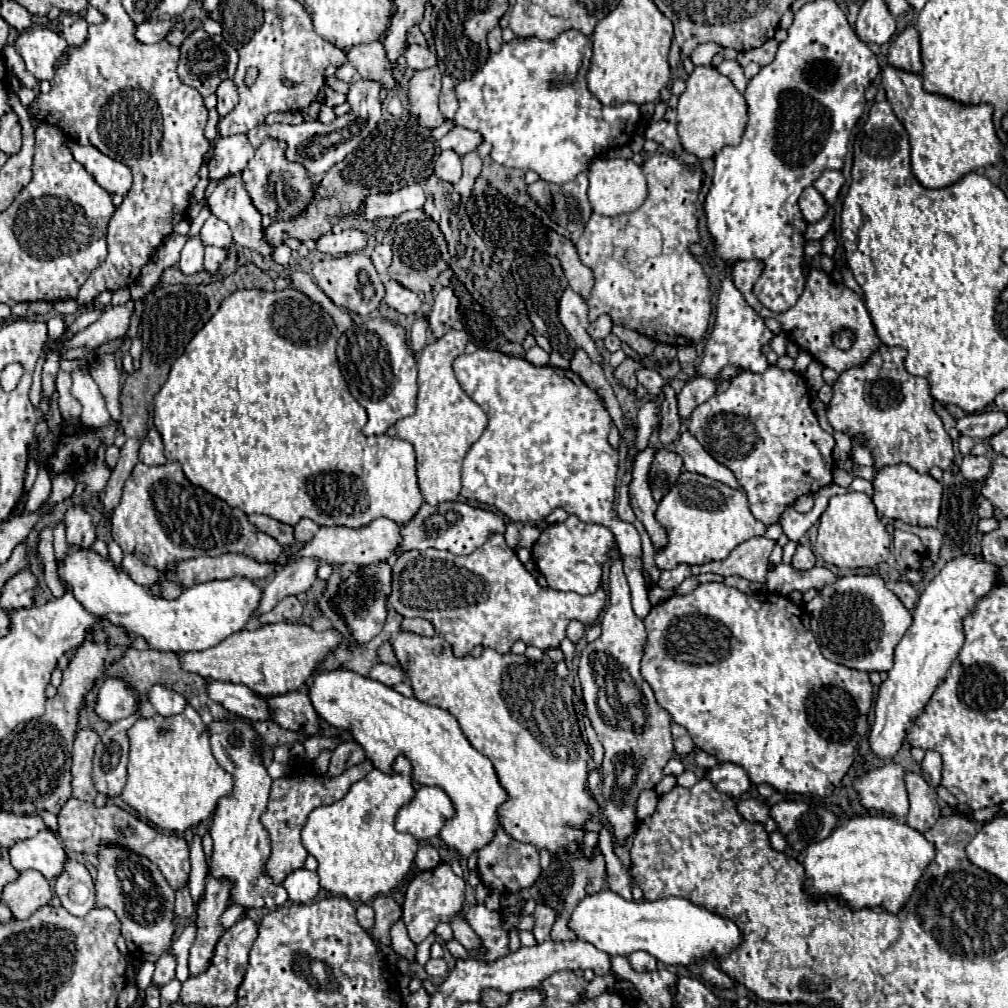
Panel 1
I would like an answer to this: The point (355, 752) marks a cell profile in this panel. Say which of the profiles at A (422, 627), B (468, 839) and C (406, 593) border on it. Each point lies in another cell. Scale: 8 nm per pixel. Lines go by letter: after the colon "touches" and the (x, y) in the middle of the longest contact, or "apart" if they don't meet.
A: apart
B: touches (362, 747)
C: apart

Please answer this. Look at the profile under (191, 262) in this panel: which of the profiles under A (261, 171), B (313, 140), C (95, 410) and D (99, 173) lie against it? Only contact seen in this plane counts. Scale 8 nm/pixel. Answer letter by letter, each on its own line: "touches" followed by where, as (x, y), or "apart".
A: apart
B: apart
C: apart
D: apart

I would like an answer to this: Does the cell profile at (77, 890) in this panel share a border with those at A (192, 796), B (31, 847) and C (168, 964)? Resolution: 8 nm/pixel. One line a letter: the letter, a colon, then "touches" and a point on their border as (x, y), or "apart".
A: apart
B: touches (63, 870)
C: apart

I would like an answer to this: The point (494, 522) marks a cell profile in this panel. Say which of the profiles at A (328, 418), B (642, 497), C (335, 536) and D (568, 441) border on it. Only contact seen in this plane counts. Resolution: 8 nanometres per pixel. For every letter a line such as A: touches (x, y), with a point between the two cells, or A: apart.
A: touches (414, 514)
B: apart
C: touches (402, 539)
D: touches (475, 504)

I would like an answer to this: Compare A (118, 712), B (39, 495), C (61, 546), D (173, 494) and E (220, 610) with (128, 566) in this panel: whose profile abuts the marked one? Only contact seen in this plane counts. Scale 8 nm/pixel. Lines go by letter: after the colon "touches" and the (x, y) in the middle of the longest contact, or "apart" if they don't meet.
A: apart
B: apart
C: apart
D: touches (143, 562)
E: touches (129, 577)

